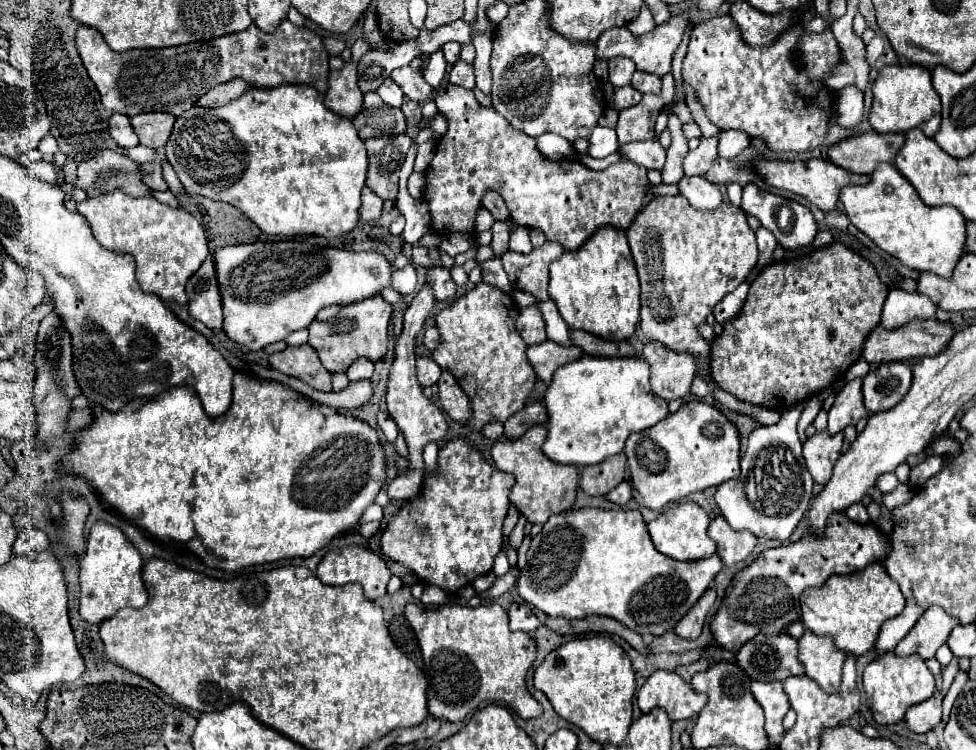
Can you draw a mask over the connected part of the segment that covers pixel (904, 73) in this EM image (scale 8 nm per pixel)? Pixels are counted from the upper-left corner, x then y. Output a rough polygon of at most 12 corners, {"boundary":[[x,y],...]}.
{"boundary":[[885,65],[873,83],[877,133],[933,137],[941,101],[931,71]]}

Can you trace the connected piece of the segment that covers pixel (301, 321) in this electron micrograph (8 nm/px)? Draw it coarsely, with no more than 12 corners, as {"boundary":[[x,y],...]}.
{"boundary":[[307,241],[213,251],[223,331],[249,351],[327,305],[417,287],[411,265]]}

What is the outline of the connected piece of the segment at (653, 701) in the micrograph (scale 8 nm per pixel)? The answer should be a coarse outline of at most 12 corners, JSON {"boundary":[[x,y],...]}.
{"boundary":[[669,671],[637,693],[643,713],[661,707],[671,721],[697,717],[707,695]]}

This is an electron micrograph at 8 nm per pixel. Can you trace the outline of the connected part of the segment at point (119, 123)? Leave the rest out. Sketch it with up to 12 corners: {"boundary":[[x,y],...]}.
{"boundary":[[113,113],[109,133],[121,147],[135,147],[135,135],[127,115]]}

